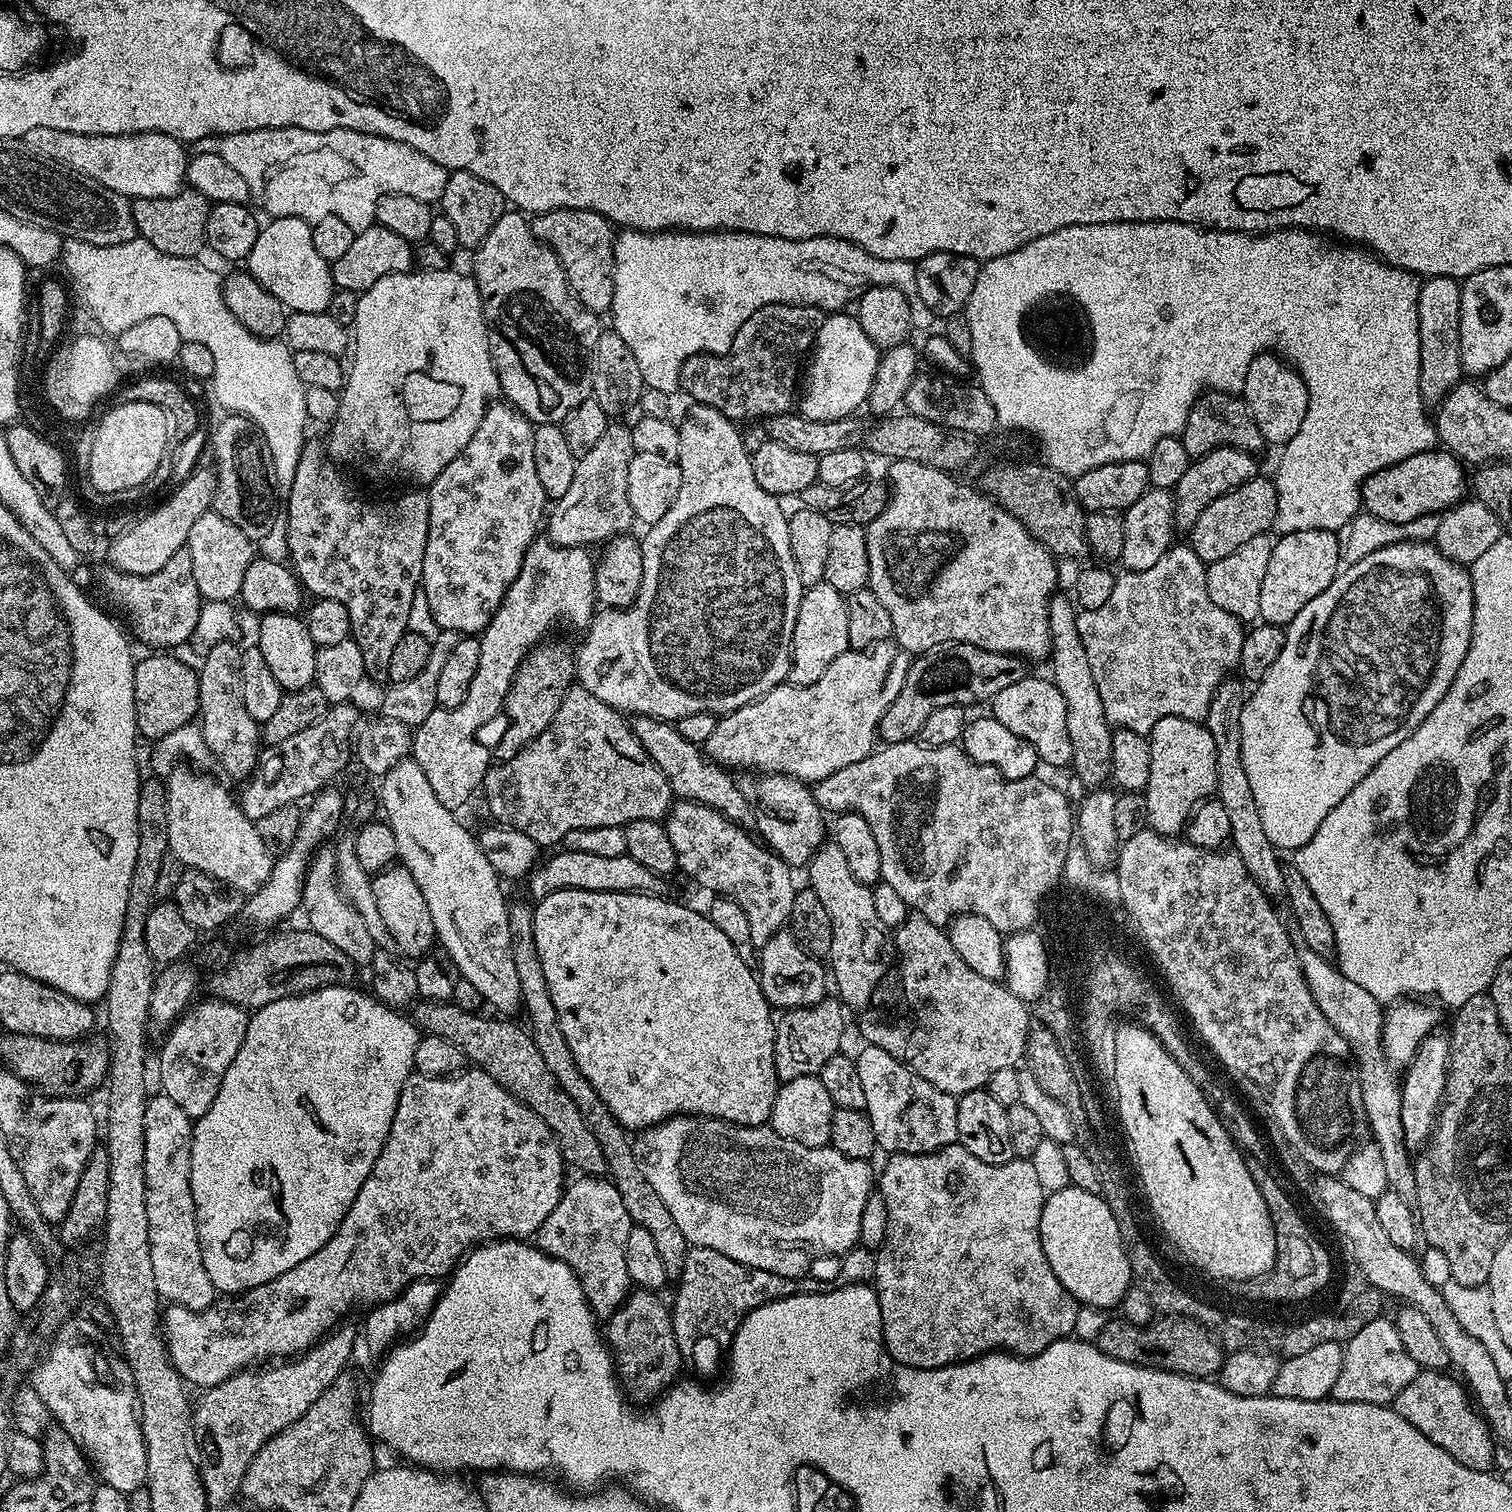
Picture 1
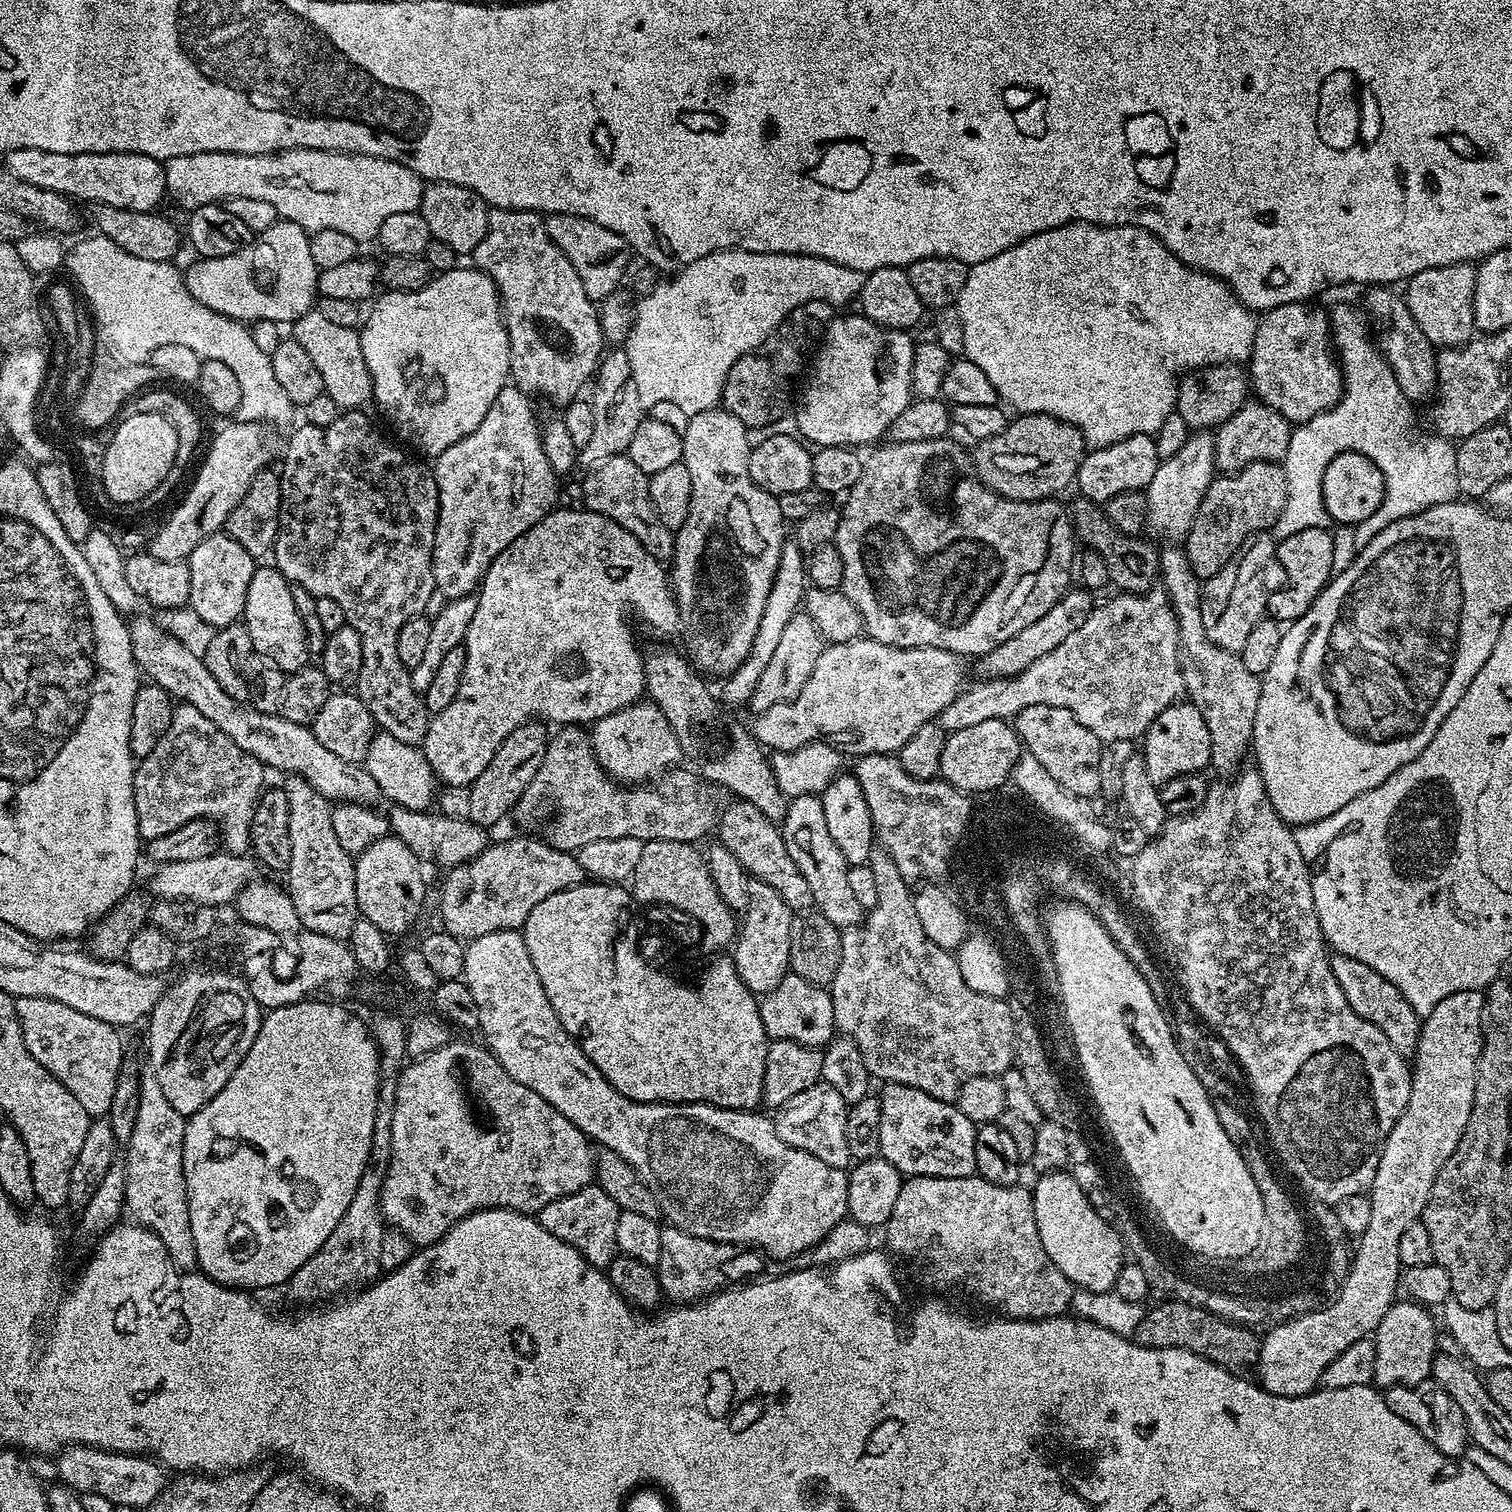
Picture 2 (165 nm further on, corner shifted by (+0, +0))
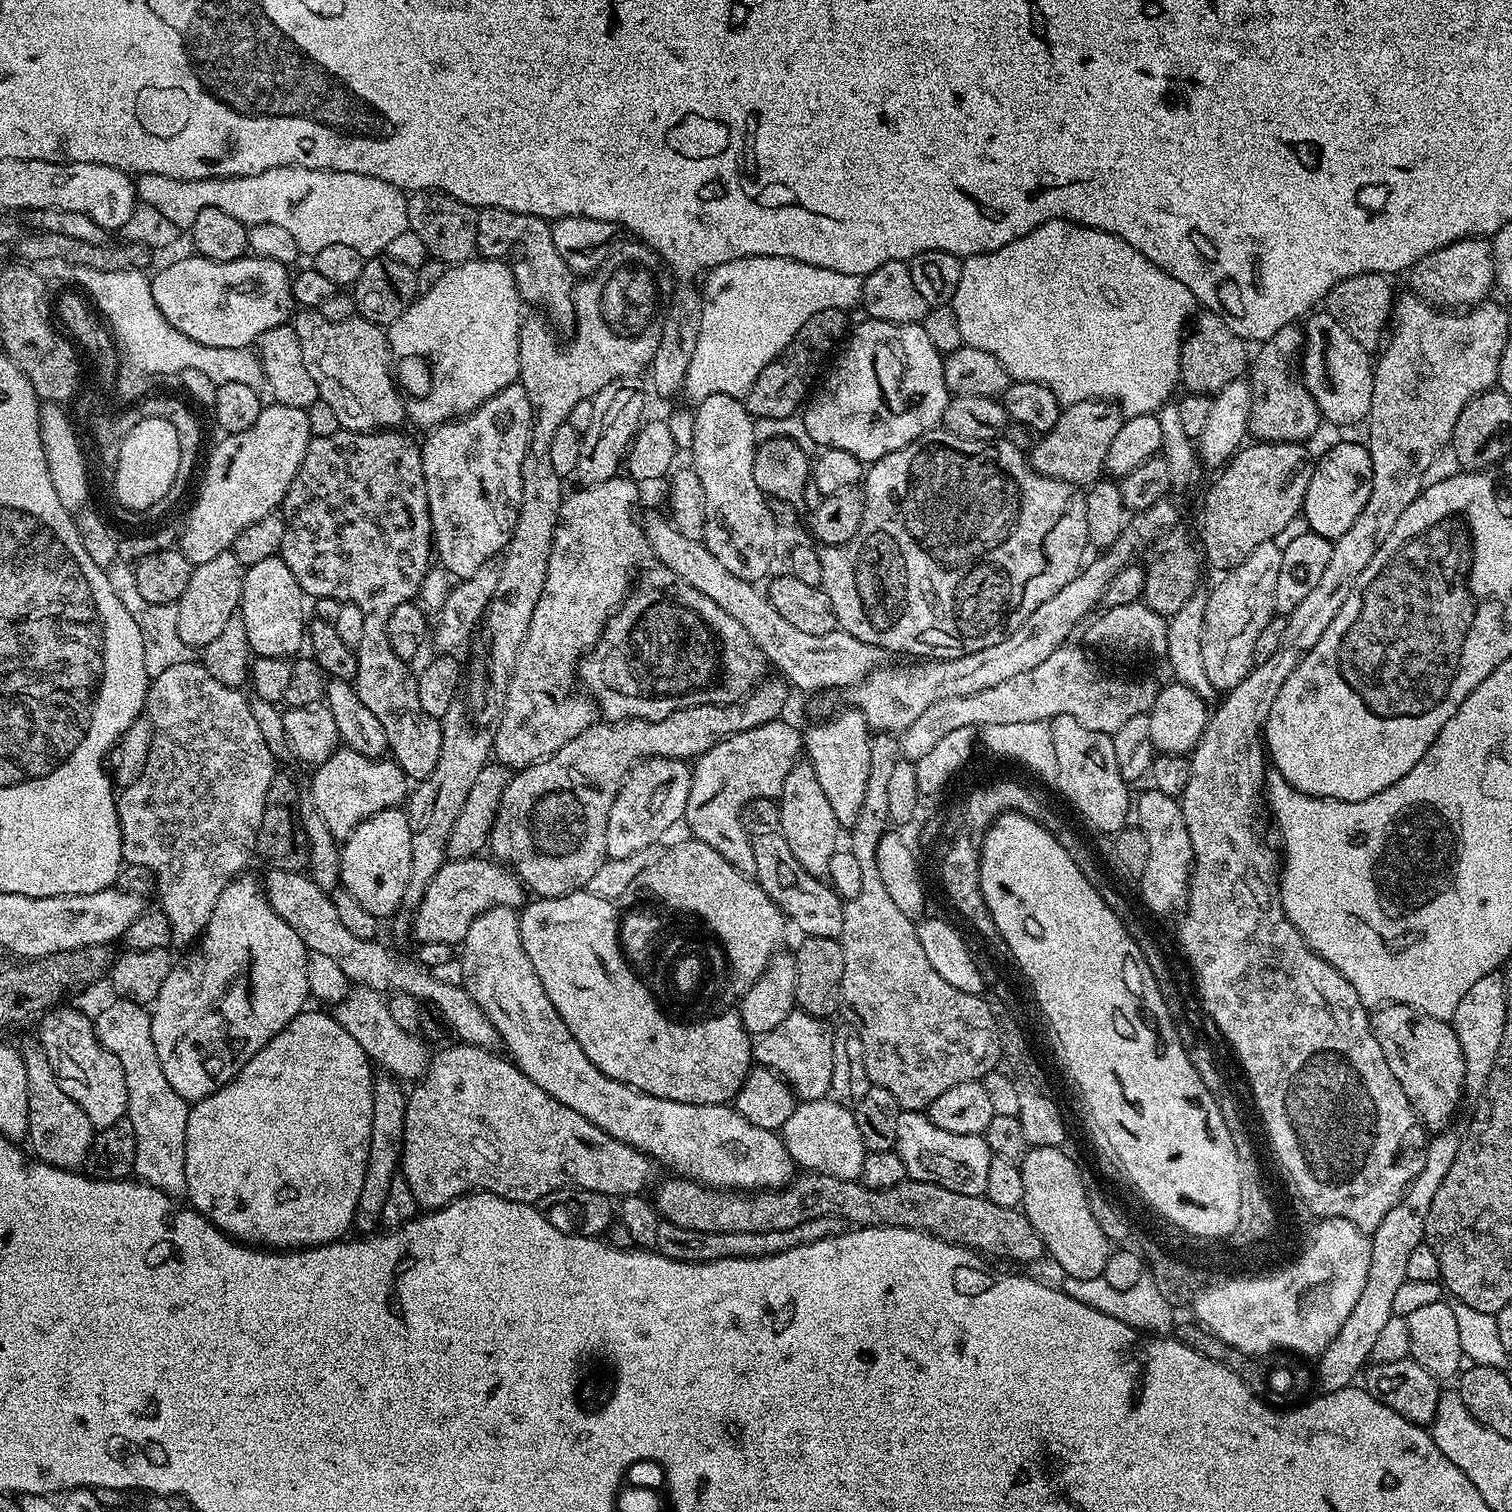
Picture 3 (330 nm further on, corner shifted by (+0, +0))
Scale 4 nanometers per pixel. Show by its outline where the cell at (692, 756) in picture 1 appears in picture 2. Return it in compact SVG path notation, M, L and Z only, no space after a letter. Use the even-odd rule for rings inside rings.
M739 798L733 799L731 802L733 804L729 808L727 805L720 814L718 821L719 843L724 844L726 850L730 850L730 854L734 854L734 858L738 858L738 862L742 862L742 866L751 879L766 882L766 886L774 886L774 890L778 890L778 894L782 894L782 902L786 902L786 906L790 906L793 913L800 914L811 909L813 903L810 886L806 886L806 878L802 878L802 870L798 870L794 858L790 858L790 850L786 850L786 842L780 833L780 824L766 818L766 814L762 814L762 810L758 810L758 806L754 806L750 802Z

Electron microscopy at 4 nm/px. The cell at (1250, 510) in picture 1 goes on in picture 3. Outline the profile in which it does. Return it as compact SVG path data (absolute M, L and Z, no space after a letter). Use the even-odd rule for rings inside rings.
M1252 442L1219 469L1220 477L1208 488L1204 496L1204 521L1200 524L1202 556L1216 568L1231 570L1248 557L1250 550L1276 536L1301 515L1304 495L1310 475L1307 447L1304 444L1266 444Z

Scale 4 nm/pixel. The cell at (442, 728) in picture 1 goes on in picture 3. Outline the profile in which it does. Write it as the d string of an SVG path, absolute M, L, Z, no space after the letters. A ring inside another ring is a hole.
M655 567L639 573L638 587L629 591L624 603L612 613L600 641L584 653L578 665L579 679L585 684L583 687L598 701L599 715L608 722L661 720L678 710L699 704L738 704L765 675L764 655L742 622L730 618L718 602L694 590L694 586L678 578L669 568Z

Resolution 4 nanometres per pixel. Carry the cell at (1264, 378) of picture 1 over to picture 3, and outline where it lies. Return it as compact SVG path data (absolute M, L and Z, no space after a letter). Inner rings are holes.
M1316 310L1302 324L1302 355L1298 372L1304 375L1304 391L1311 396L1321 417L1332 424L1356 424L1367 421L1370 394L1374 394L1372 370L1374 360L1370 353L1338 326L1327 311Z

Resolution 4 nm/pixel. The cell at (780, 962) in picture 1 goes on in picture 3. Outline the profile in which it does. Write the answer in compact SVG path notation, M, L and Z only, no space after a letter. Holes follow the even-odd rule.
M793 1010L786 1018L782 1018L782 1022L778 1022L778 1026L774 1026L774 1030L770 1030L766 1034L755 1037L754 1040L754 1060L759 1067L770 1068L774 1072L779 1072L785 1080L792 1086L792 1092L801 1101L805 1100L823 1100L831 1093L832 1090L832 1071L834 1070L834 1042L832 1041L832 1033L834 1031L833 1025L828 1025L827 1019L819 1016L811 1016L808 1012Z

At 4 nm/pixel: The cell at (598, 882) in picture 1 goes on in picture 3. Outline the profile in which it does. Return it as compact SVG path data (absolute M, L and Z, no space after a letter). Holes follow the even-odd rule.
M479 855L471 856L469 860L448 860L438 870L434 882L426 886L426 894L412 918L411 931L414 936L416 932L420 944L442 942L459 945L476 916L491 908L519 909L525 903L526 889L515 871L507 863L484 859Z

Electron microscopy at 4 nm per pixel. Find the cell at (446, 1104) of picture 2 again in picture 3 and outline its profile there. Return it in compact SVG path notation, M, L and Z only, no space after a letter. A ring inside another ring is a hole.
M452 1042L449 1048L444 1048L440 1053L433 1055L428 1062L428 1070L420 1077L413 1092L409 1091L404 1105L404 1150L400 1154L399 1171L402 1178L408 1183L410 1194L414 1194L417 1205L421 1209L431 1210L434 1208L445 1208L452 1200L457 1200L459 1196L466 1196L470 1192L493 1192L495 1196L501 1196L507 1200L513 1200L519 1204L535 1205L536 1200L543 1196L548 1196L551 1192L556 1192L559 1188L568 1188L572 1190L583 1190L586 1192L600 1192L609 1198L620 1198L634 1196L645 1191L644 1187L652 1180L652 1168L654 1161L651 1156L644 1152L631 1148L629 1144L618 1142L606 1130L594 1126L586 1118L582 1118L576 1110L570 1110L570 1106L560 1105L542 1086L534 1086L526 1074L522 1074L520 1069L512 1063L511 1059L503 1055L495 1056L497 1053L489 1048L479 1048L473 1044L462 1044Z

